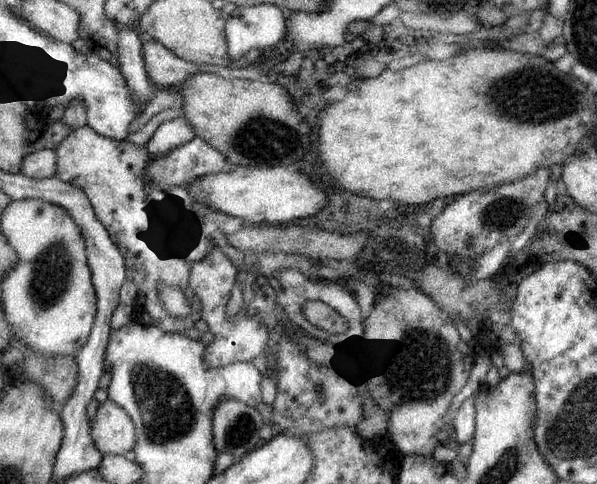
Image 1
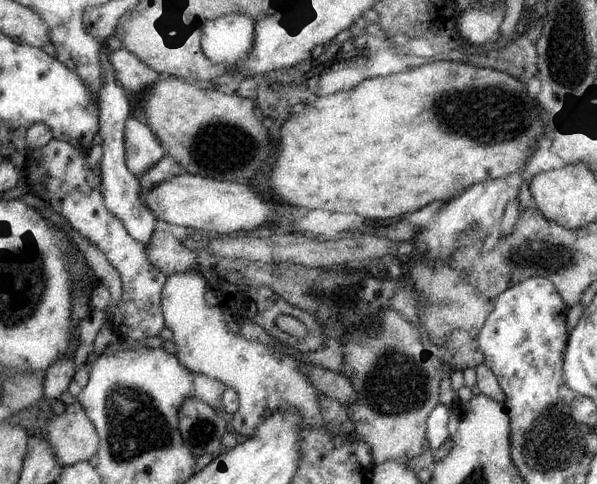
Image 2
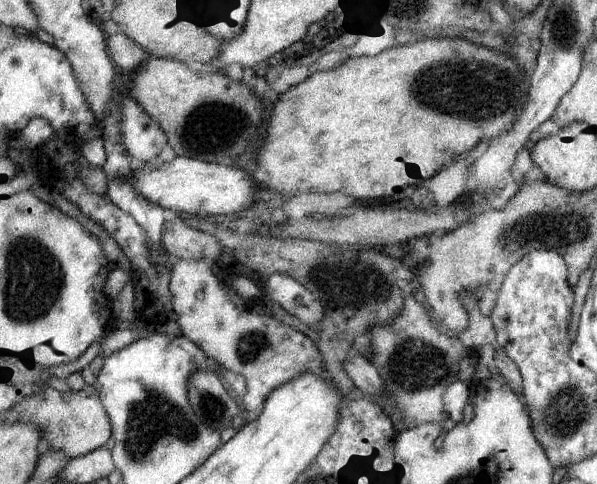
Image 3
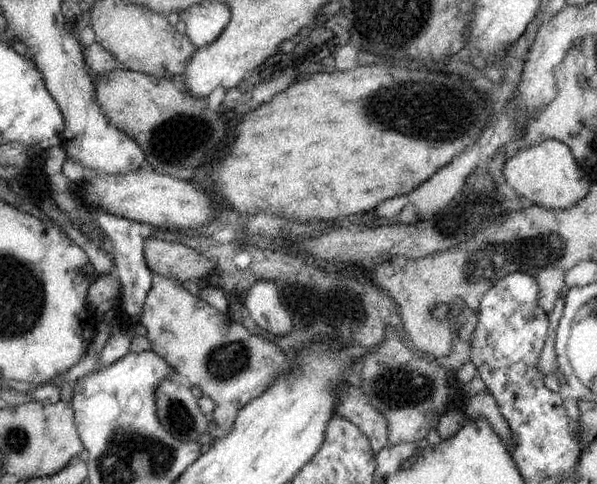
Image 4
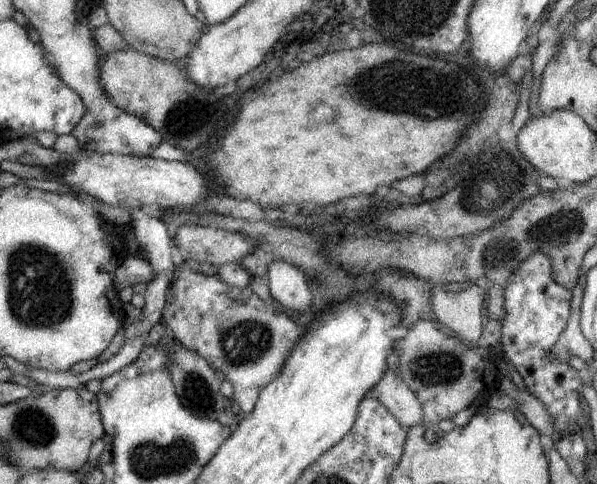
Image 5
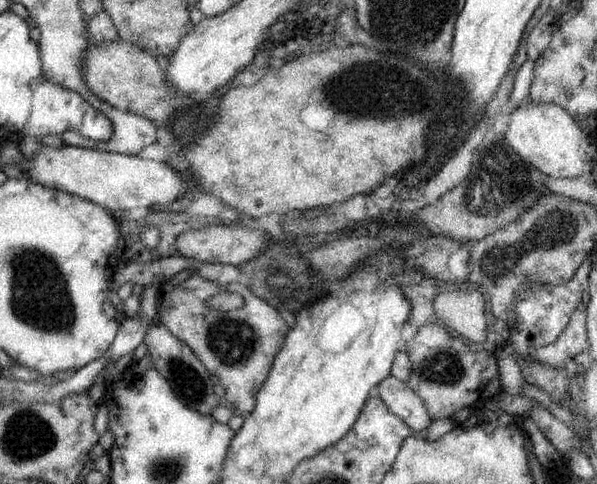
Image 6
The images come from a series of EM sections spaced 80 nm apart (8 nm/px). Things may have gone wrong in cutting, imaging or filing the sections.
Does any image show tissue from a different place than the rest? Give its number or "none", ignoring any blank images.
none

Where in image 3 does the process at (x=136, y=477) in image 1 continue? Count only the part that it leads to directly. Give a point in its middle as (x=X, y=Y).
(x=85, y=470)

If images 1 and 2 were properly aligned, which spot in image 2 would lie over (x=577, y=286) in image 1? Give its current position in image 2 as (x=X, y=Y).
(x=548, y=301)

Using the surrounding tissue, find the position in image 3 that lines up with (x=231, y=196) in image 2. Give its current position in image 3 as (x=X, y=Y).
(x=238, y=177)

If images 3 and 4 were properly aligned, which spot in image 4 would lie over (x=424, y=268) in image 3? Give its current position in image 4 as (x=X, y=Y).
(x=401, y=288)

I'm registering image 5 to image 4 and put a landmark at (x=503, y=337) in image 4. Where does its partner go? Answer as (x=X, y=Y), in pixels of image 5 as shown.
(x=527, y=315)

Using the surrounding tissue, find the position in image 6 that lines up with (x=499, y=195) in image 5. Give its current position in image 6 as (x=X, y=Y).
(x=497, y=195)

